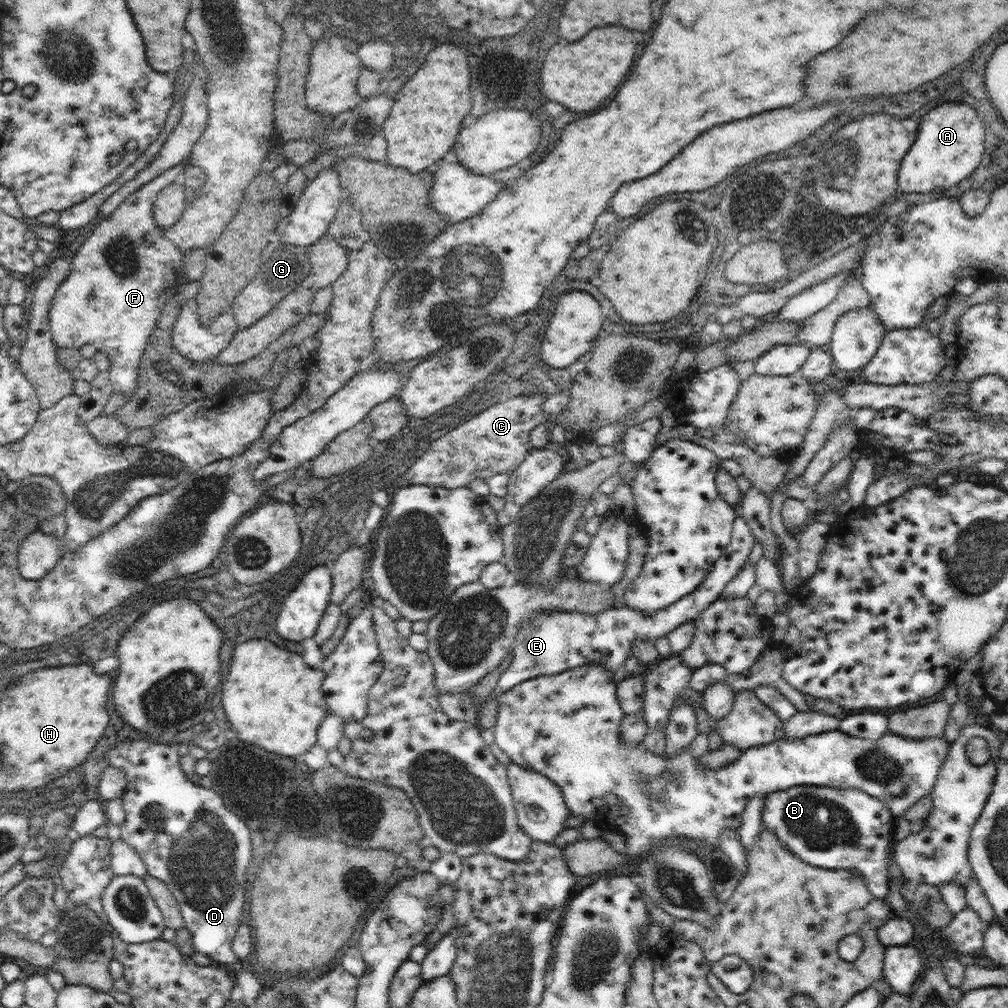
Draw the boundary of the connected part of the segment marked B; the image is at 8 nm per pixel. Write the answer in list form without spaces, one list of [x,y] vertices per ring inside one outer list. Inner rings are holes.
[[[797,785],[788,790],[765,795],[762,824],[776,834],[790,852],[797,854],[804,862],[815,867],[829,869],[850,869],[857,872],[876,898],[884,899],[890,884],[889,853],[893,846],[894,817],[890,808],[880,799],[874,798],[857,788],[842,790],[828,786]]]

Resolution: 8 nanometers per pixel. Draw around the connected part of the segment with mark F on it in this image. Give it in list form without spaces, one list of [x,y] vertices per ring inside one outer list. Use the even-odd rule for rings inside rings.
[[[184,160],[159,174],[154,180],[147,182],[142,188],[128,196],[127,200],[122,201],[120,207],[116,208],[110,216],[100,217],[91,226],[90,232],[82,237],[79,249],[72,258],[70,272],[56,290],[49,308],[51,336],[56,346],[80,349],[82,345],[92,343],[97,350],[107,352],[111,360],[109,381],[112,390],[123,397],[130,398],[135,392],[139,364],[149,337],[153,328],[156,328],[166,300],[178,292],[178,286],[184,278],[182,270],[184,252],[165,236],[165,230],[156,225],[153,209],[160,191],[170,183],[174,183],[188,163],[189,161]],[[146,235],[152,237],[151,246],[142,243]]]

